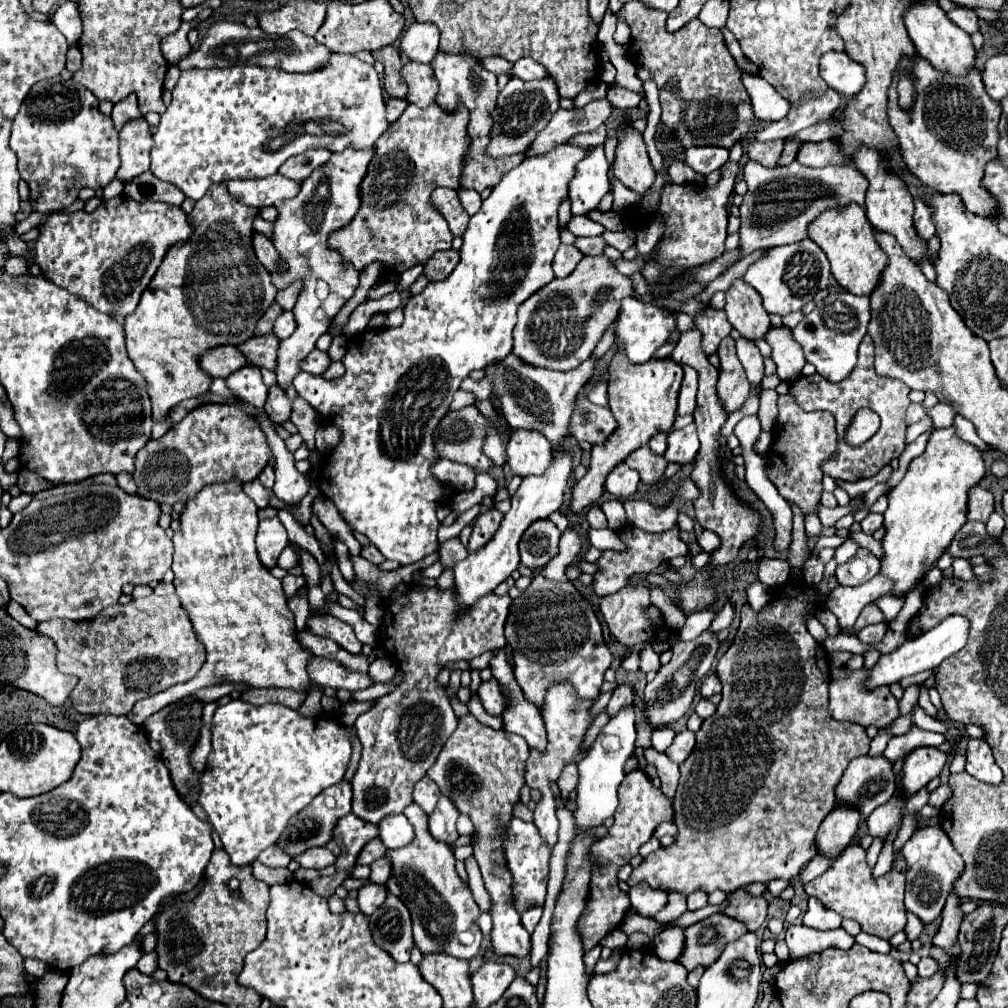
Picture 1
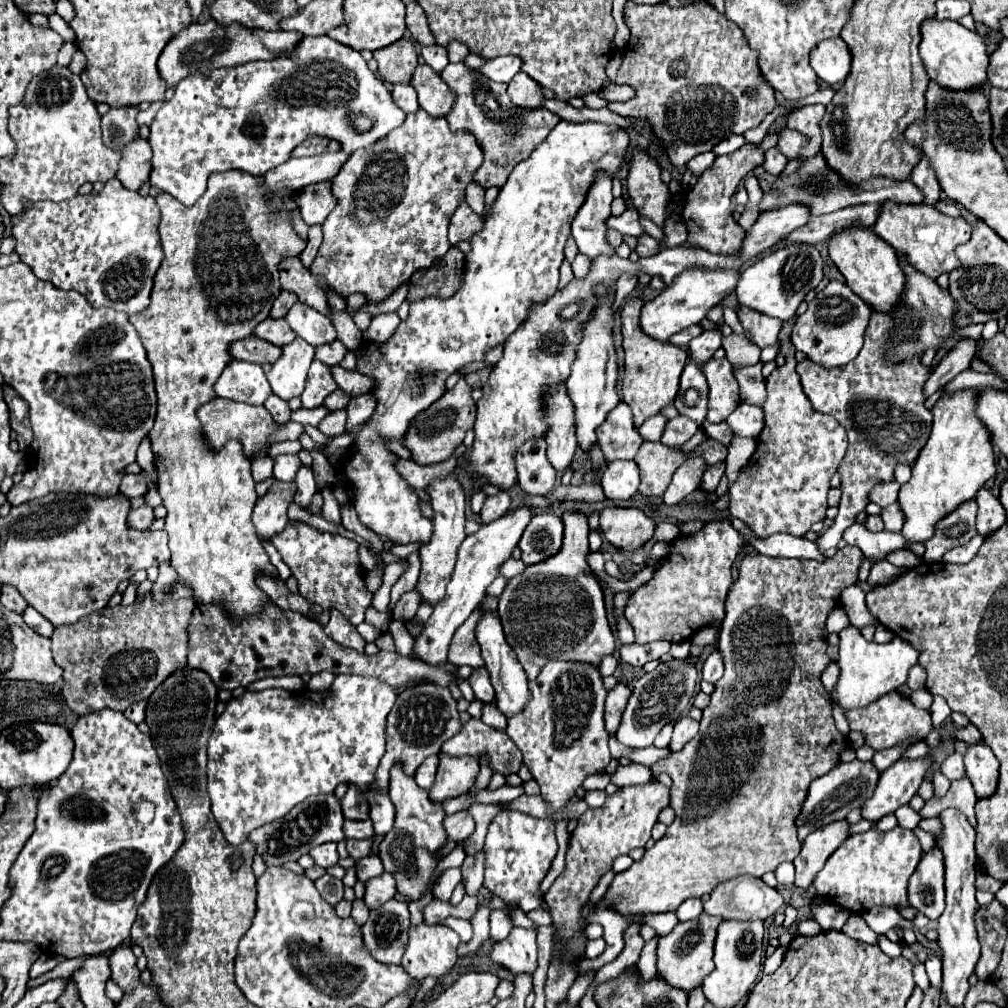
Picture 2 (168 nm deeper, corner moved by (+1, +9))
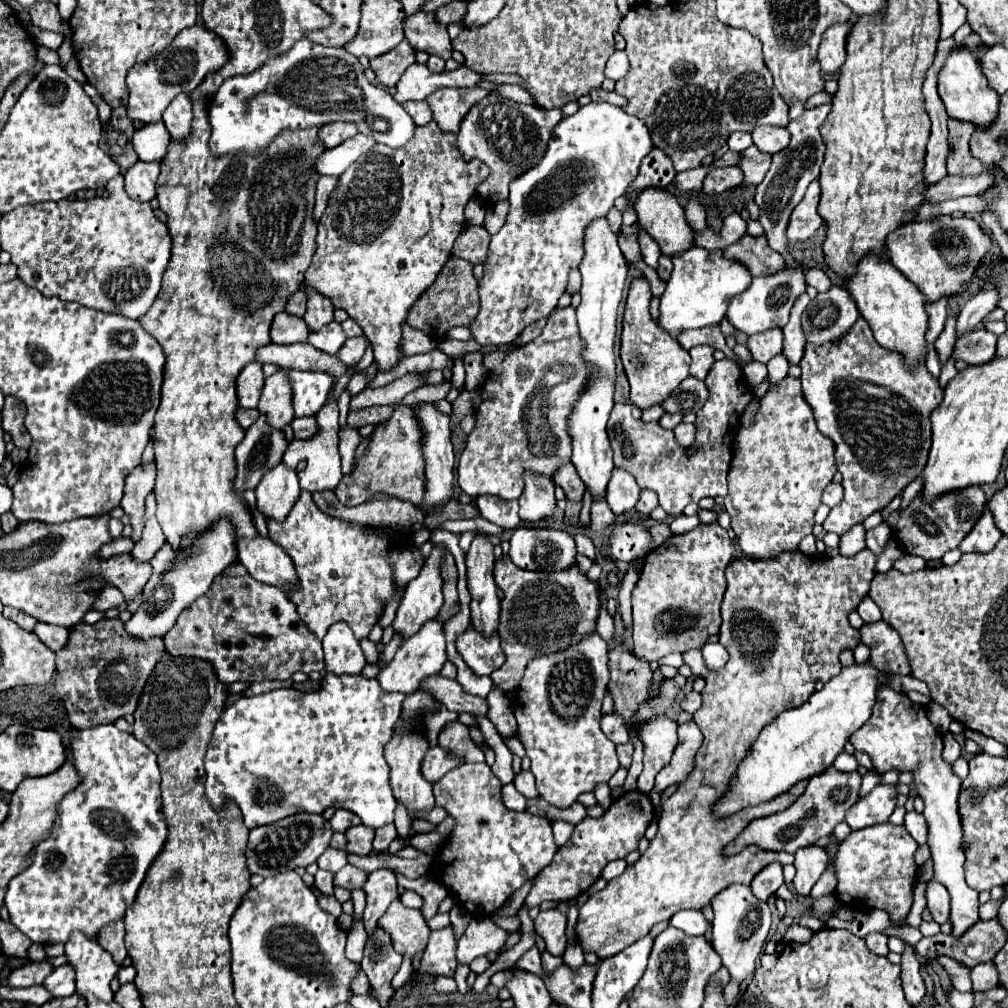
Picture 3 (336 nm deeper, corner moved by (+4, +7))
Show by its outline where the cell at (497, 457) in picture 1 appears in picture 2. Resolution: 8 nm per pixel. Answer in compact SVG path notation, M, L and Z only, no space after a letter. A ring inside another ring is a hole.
M790 203L790 207L780 207L778 211L766 211L766 215L760 213L754 227L748 229L748 235L744 239L742 253L736 257L724 257L714 255L704 249L684 249L684 247L672 247L664 249L660 255L640 259L638 263L632 263L630 259L614 257L598 257L590 273L584 279L574 279L566 289L556 291L542 307L534 307L530 311L530 319L514 331L506 339L504 345L504 357L494 365L486 385L482 387L482 397L476 403L476 421L474 421L474 445L468 457L470 473L476 479L482 479L500 491L512 489L516 481L516 467L514 467L514 455L522 443L536 437L546 437L546 421L544 421L544 407L542 399L554 389L558 383L566 383L570 377L570 365L576 359L576 347L582 339L582 327L586 323L586 317L590 315L594 307L594 295L592 287L596 283L614 285L616 279L622 273L648 273L648 275L660 275L666 285L674 281L676 275L680 275L684 269L692 265L704 265L708 269L740 269L744 263L760 255L762 251L778 245L784 241L788 233L792 233L798 227L804 227L810 221L810 207L806 203Z

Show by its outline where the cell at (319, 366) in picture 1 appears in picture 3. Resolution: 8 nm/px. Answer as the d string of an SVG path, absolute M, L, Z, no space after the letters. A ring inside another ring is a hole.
M353 337L353 339L347 339L345 345L337 351L337 359L343 361L343 365L357 365L359 359L363 357L365 353L365 347L369 345L369 341L363 337Z

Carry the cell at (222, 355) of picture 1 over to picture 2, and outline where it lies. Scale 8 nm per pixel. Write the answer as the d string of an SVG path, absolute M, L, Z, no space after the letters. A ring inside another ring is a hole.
M252 335L248 339L236 341L230 347L230 355L240 361L252 361L252 363L264 365L264 363L274 363L282 355L282 349L278 345L266 343L266 341Z

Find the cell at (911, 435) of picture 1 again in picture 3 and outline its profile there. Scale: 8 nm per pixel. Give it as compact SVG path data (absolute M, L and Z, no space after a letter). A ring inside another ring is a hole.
M983 327L957 339L952 357L942 366L939 377L940 387L944 389L955 377L950 376L950 367L954 371L956 361L962 360L969 365L985 365L995 359L995 347L997 347L997 337Z

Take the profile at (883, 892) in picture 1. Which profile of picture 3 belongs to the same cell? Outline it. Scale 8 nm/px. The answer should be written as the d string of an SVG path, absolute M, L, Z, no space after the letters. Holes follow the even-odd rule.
M881 823L867 829L851 831L851 835L839 845L833 861L837 885L835 897L853 909L883 909L891 915L893 923L901 923L911 909L911 889L915 883L917 865L913 853L917 851L915 839L903 825Z

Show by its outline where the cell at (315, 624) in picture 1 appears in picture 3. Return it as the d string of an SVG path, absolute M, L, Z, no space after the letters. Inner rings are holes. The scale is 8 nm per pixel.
M339 621L329 627L327 635L323 637L323 651L325 651L325 665L331 673L361 673L365 667L365 655L359 647L359 641L351 633L349 625Z

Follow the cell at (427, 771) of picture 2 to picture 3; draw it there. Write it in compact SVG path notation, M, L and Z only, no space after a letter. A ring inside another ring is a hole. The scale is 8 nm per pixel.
M435 747L435 749L427 751L427 755L421 763L421 773L429 783L435 783L453 767L455 767L455 761L441 747Z

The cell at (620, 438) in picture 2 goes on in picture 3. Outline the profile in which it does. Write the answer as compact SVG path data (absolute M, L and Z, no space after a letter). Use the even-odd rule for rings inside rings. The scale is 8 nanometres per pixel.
M731 359L715 361L705 385L709 389L709 399L697 413L697 435L693 445L687 449L679 447L673 431L665 431L659 423L633 419L631 405L627 403L615 403L607 423L615 467L627 469L637 479L639 487L653 489L659 495L659 505L673 517L681 515L687 503L697 503L703 497L727 495L733 433L739 431L743 409L753 399L751 389L747 389L743 383L741 369Z

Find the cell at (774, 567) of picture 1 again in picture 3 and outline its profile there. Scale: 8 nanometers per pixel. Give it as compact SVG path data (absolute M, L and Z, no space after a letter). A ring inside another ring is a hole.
M719 523L697 525L689 533L669 537L645 557L641 577L633 589L633 651L643 661L657 661L667 653L701 649L709 635L719 633L721 599L725 593L725 567L733 557L733 543Z

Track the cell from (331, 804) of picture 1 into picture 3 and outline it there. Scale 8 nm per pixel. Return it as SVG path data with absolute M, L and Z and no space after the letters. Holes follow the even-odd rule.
M299 811L271 825L255 827L251 829L251 835L249 835L247 867L251 873L259 873L263 877L271 877L275 869L283 871L283 869L307 867L309 863L315 863L317 857L329 847L331 835L333 835L333 829L329 821L321 813L307 813L307 811Z

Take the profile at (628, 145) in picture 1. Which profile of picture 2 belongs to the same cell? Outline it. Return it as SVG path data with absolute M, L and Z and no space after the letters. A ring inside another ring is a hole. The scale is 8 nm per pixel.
M636 149L630 159L628 193L640 215L652 219L658 227L664 227L672 193L660 179L660 165L642 149Z

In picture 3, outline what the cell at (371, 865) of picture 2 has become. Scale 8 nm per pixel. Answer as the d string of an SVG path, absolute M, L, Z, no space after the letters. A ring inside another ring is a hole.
M347 865L339 873L335 873L335 885L353 891L353 889L361 889L365 885L367 877L369 875L365 871L361 871L361 869L353 867L353 865Z

